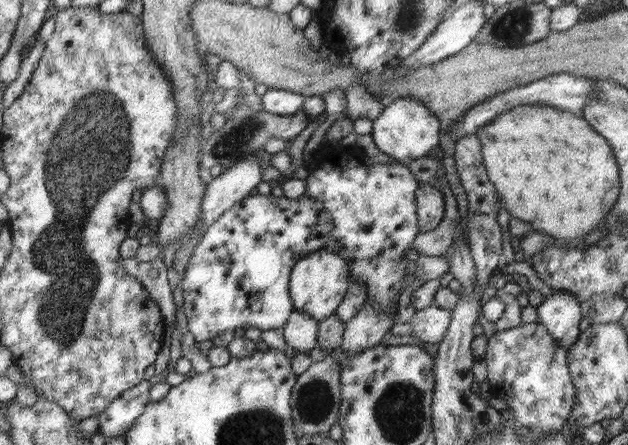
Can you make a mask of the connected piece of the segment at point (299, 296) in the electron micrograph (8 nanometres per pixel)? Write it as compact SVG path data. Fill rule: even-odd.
M325 247L298 261L290 274L289 291L294 310L306 312L311 318L321 321L337 313L338 306L345 300L350 286L349 266L346 259Z

